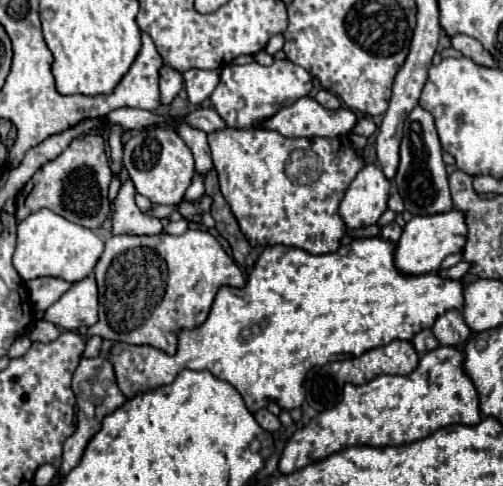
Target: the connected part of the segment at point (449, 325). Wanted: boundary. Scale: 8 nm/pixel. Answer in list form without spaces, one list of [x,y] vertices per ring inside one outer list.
[[[451,309],[445,315],[441,315],[431,327],[431,331],[441,345],[451,345],[451,347],[463,347],[471,337],[471,329],[465,323],[461,311],[457,309]]]

